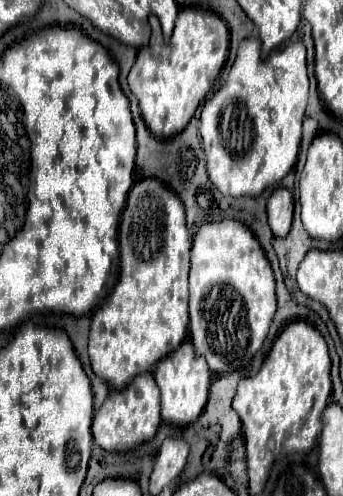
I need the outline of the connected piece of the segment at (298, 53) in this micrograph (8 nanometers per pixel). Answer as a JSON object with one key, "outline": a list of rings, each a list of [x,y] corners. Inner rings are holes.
{"outline":[[[259,37],[245,39],[227,81],[201,113],[199,133],[211,183],[227,197],[259,197],[267,187],[279,183],[295,165],[307,99],[309,77],[301,41],[283,47],[279,57],[261,59]]]}

